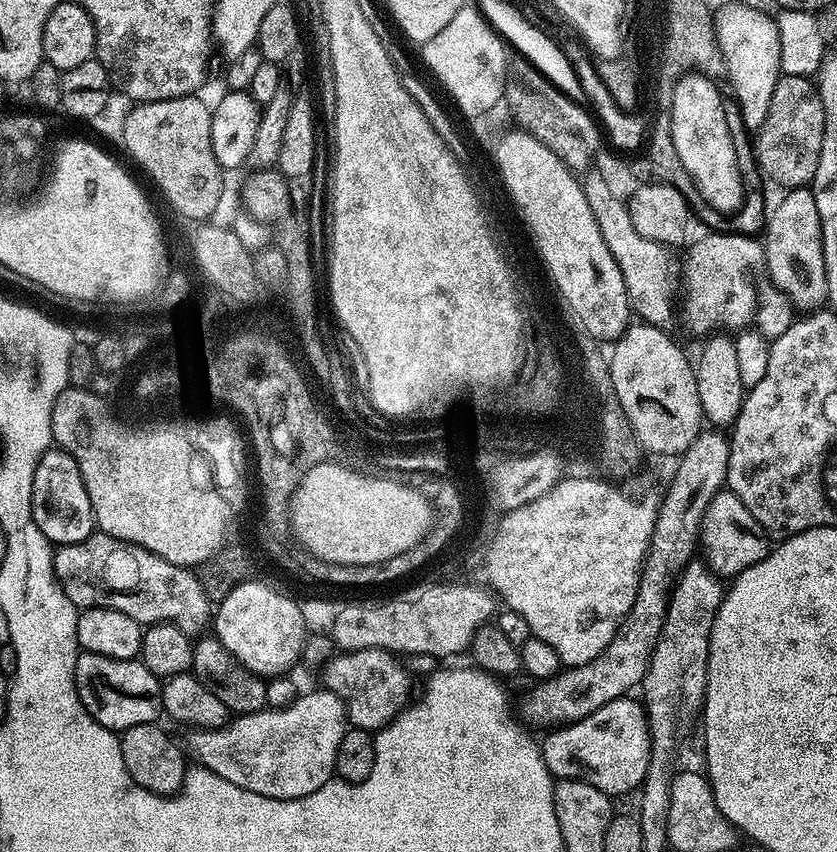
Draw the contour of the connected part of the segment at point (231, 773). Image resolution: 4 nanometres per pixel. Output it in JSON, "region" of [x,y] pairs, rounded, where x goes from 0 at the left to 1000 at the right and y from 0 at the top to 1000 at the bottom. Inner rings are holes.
{"region":[[[381,810],[355,816],[354,823],[341,831],[317,830],[313,836],[294,836],[274,844],[264,854],[237,854],[226,858],[222,878],[234,886],[233,896],[250,901],[260,913],[280,918],[289,927],[313,932],[318,937],[333,939],[360,939],[366,932],[375,932],[389,918],[398,914],[401,904],[404,871],[409,871],[413,858],[411,824],[398,812]]]}

